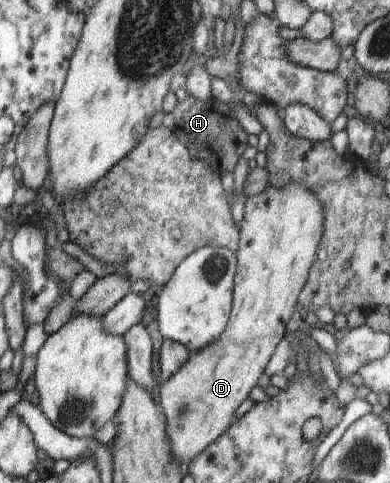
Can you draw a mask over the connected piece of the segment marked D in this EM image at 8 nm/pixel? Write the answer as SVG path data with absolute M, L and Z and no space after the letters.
M288 182L284 186L272 187L267 186L261 193L257 195L251 195L247 197L244 207L243 219L239 225L239 238L238 248L236 248L236 260L238 266L236 268L236 278L234 278L234 290L233 292L233 305L226 326L226 330L221 334L220 338L217 338L212 344L205 346L199 351L195 351L189 355L188 362L184 363L184 366L170 378L163 382L160 386L160 404L162 404L163 413L166 416L166 434L168 434L168 440L170 440L170 446L172 446L172 458L178 466L184 467L184 462L192 462L192 458L196 458L200 452L206 450L207 446L210 446L216 438L220 436L230 426L233 417L235 416L236 408L249 398L248 395L252 392L252 388L258 384L260 376L264 374L264 368L272 356L272 352L276 350L278 342L284 339L284 334L287 332L286 322L291 320L294 316L296 304L299 302L299 294L302 287L308 282L308 275L314 259L316 258L316 250L320 244L320 238L324 234L324 210L322 210L322 204L318 202L316 194L312 194L312 190L308 190L308 186L302 184L302 182Z

